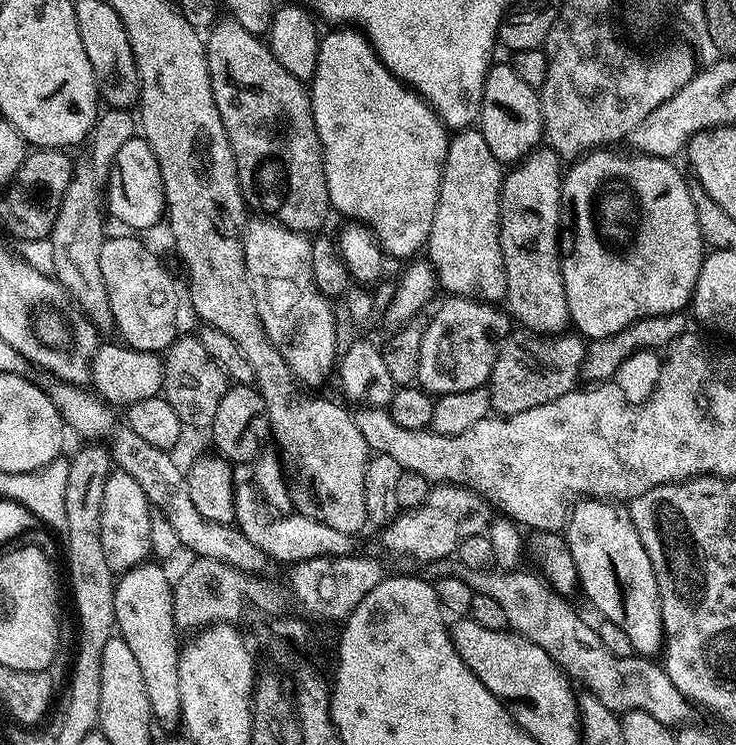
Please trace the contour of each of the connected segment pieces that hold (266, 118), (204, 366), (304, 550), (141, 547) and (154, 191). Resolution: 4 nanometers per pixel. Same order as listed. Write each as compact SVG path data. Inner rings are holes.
M231 18L225 20L217 19L215 23L207 29L206 39L204 40L204 53L208 59L208 69L210 70L210 86L214 90L214 102L218 106L218 114L222 114L222 126L226 126L226 138L230 138L230 146L232 153L236 159L236 169L238 170L238 178L240 179L240 193L244 196L245 205L249 209L257 208L257 213L263 214L268 218L275 218L279 224L286 225L291 232L303 232L305 234L316 234L321 231L320 228L324 224L324 219L330 213L330 205L328 203L328 187L326 186L326 178L324 177L324 154L320 151L320 139L318 138L318 130L314 122L314 114L312 113L312 98L306 91L305 85L298 78L294 78L294 74L290 74L290 70L286 70L286 66L282 66L282 62L278 62L278 58L274 58L272 49L259 35L248 33L238 22Z
M181 335L163 353L164 362L164 387L162 395L164 399L174 406L174 414L178 414L181 425L192 428L211 429L214 422L214 414L218 414L218 406L222 402L222 394L230 387L228 376L206 354L206 346L202 346L199 335Z
M251 483L236 484L236 519L242 534L254 542L273 561L281 560L285 566L300 563L301 560L318 558L319 556L351 556L357 551L357 537L351 532L330 530L320 520L311 514L305 516L288 516L292 514L276 514L273 520L268 520L270 509L264 503L259 492Z
M119 470L113 471L106 482L106 490L102 490L102 518L101 522L101 542L102 549L106 554L106 562L112 568L113 573L123 574L130 568L149 559L152 547L150 546L150 518L152 512L146 494L130 474Z
M133 138L118 151L106 187L106 212L118 223L125 224L128 230L152 228L159 220L161 223L166 209L160 167L143 138Z

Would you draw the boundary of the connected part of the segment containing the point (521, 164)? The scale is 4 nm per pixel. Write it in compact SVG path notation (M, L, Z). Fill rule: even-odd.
M537 146L523 160L511 165L500 182L500 249L506 272L504 300L511 319L515 323L517 320L521 329L537 334L560 334L570 324L560 270L560 164L562 158L555 150Z

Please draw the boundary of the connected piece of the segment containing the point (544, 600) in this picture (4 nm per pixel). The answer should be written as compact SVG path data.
M455 558L434 560L427 565L429 577L458 576L466 581L474 593L490 594L498 606L506 613L508 628L516 635L524 637L532 644L542 646L546 654L550 654L561 672L573 681L575 679L587 691L593 692L606 706L617 714L643 709L649 712L658 722L672 726L675 720L684 716L686 701L663 667L651 659L635 654L631 656L614 656L602 646L595 627L590 626L568 605L567 599L557 596L533 572L525 570L466 570Z

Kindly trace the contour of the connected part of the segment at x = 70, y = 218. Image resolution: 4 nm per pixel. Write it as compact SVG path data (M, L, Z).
M82 158L74 168L74 174L62 192L56 222L52 227L49 245L52 244L52 270L54 278L69 292L76 306L87 316L99 333L115 329L113 310L105 279L102 278L99 255L106 239L104 232L104 196L92 173L91 162Z

